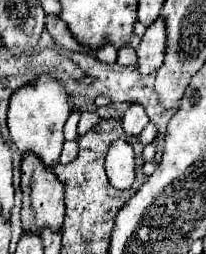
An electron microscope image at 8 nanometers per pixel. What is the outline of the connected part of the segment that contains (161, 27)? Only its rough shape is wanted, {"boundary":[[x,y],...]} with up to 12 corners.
{"boundary":[[165,23],[147,27],[137,51],[141,75],[155,73],[165,55]]}

